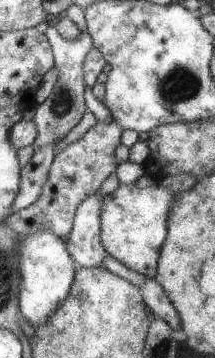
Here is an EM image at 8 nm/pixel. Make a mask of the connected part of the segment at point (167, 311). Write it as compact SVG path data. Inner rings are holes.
M145 277L140 286L144 302L153 317L165 320L174 330L180 329L180 315L156 278Z

